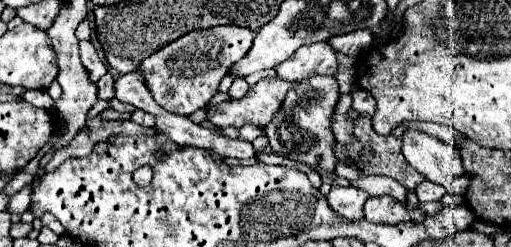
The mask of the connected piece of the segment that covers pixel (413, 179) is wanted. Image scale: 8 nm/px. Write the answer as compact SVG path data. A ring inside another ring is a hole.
M360 114L354 122L354 138L348 146L342 146L338 142L334 142L334 156L336 160L348 160L350 164L356 164L356 168L360 168L366 176L378 176L378 174L384 174L384 176L392 176L396 178L404 188L408 190L414 190L422 180L424 176L420 172L416 172L408 162L406 158L402 156L402 140L396 138L396 136L378 136L372 128L372 116L368 114Z

